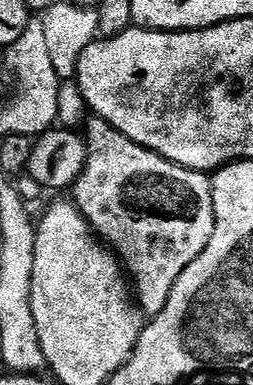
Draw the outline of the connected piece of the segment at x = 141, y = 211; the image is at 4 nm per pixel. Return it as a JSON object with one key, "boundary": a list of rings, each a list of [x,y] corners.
{"boundary":[[[95,115],[87,118],[82,133],[86,138],[88,156],[80,177],[70,189],[74,204],[90,222],[93,233],[116,254],[130,278],[141,310],[149,318],[156,317],[162,307],[166,307],[166,299],[170,299],[170,291],[174,291],[178,275],[182,275],[182,271],[186,271],[186,267],[206,251],[206,243],[210,243],[210,235],[214,235],[211,176],[166,160],[162,155],[134,143]]]}

